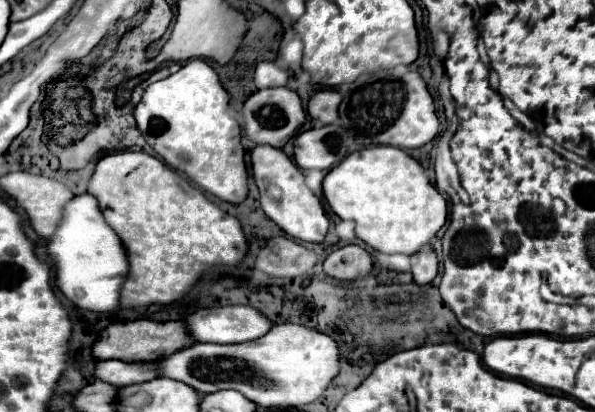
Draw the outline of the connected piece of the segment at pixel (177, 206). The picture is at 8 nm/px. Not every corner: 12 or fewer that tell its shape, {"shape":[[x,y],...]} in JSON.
{"shape":[[152,155],[88,193],[128,251],[122,307],[172,305],[248,253],[240,221]]}

